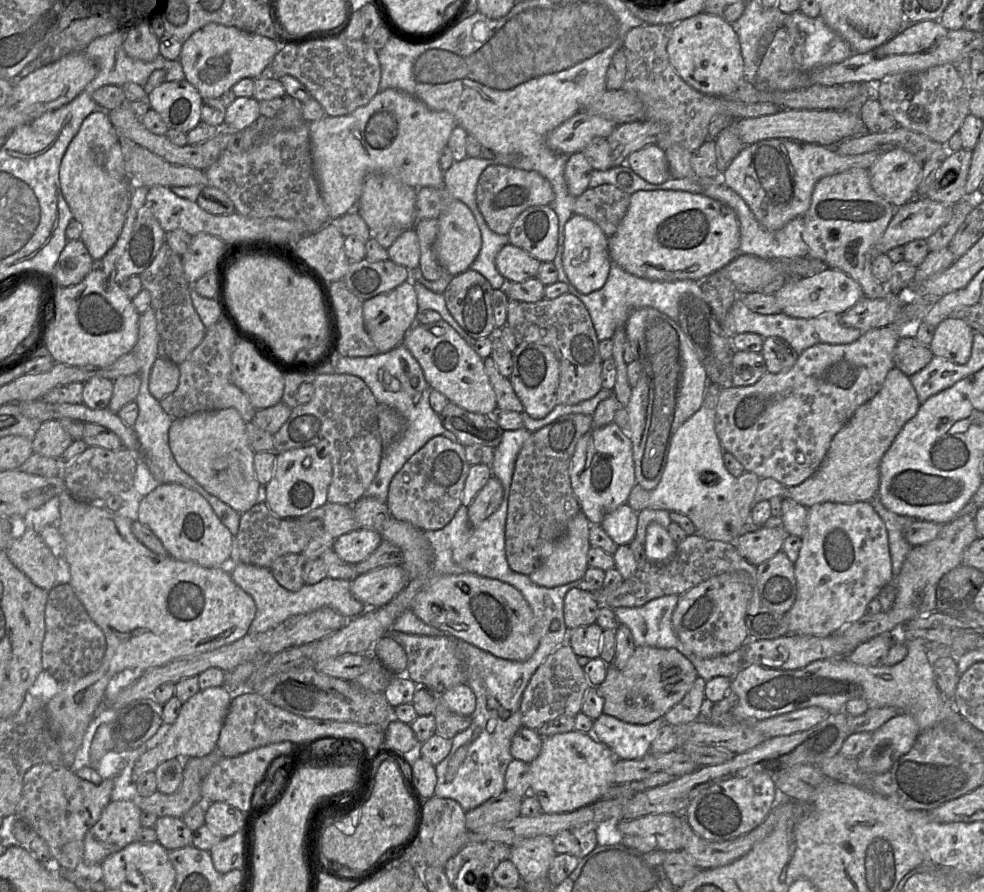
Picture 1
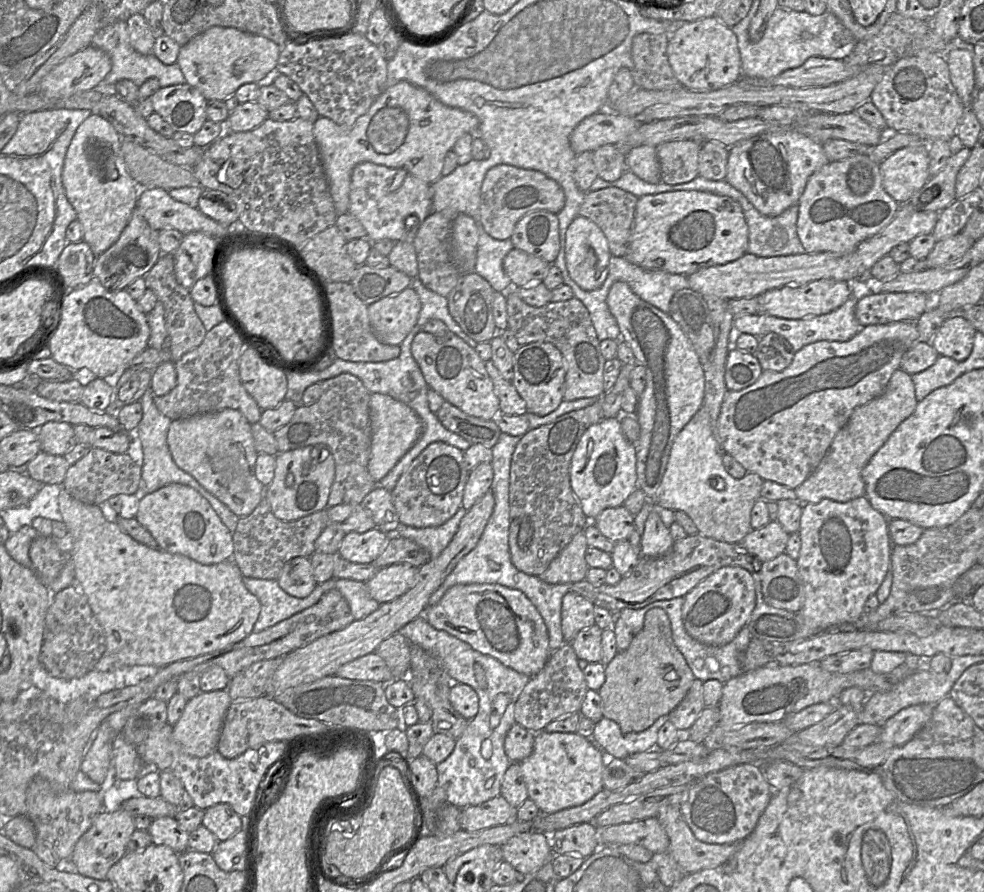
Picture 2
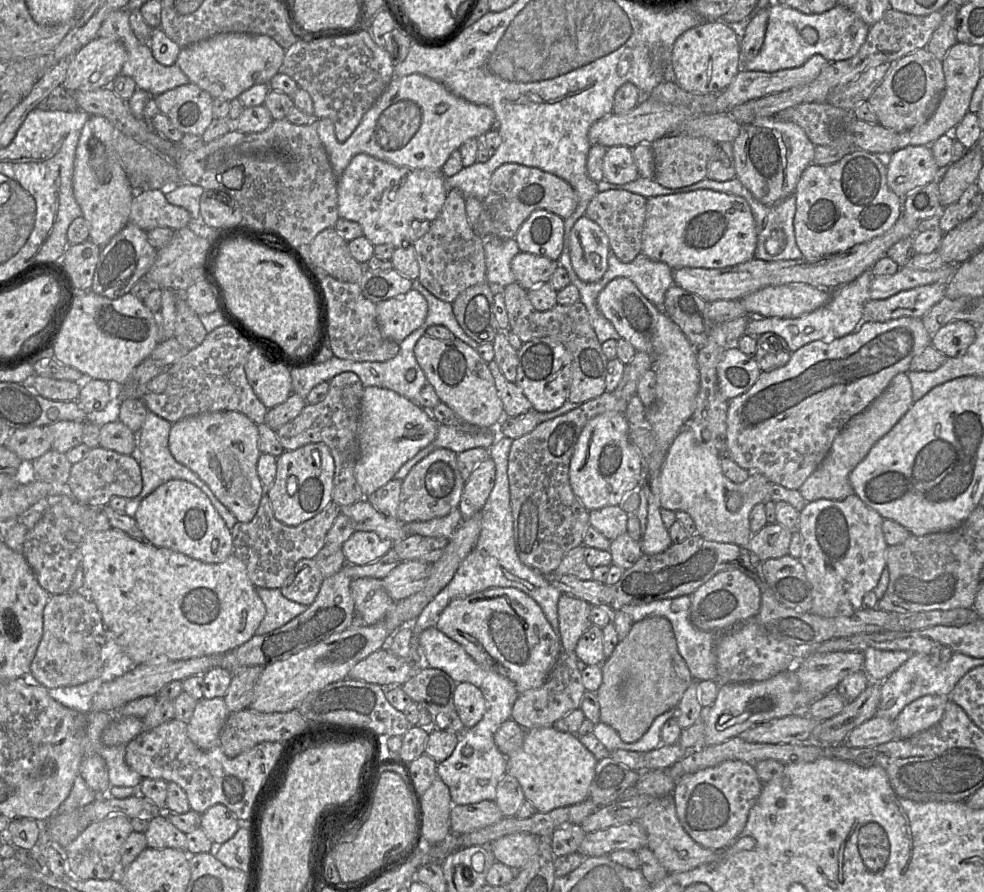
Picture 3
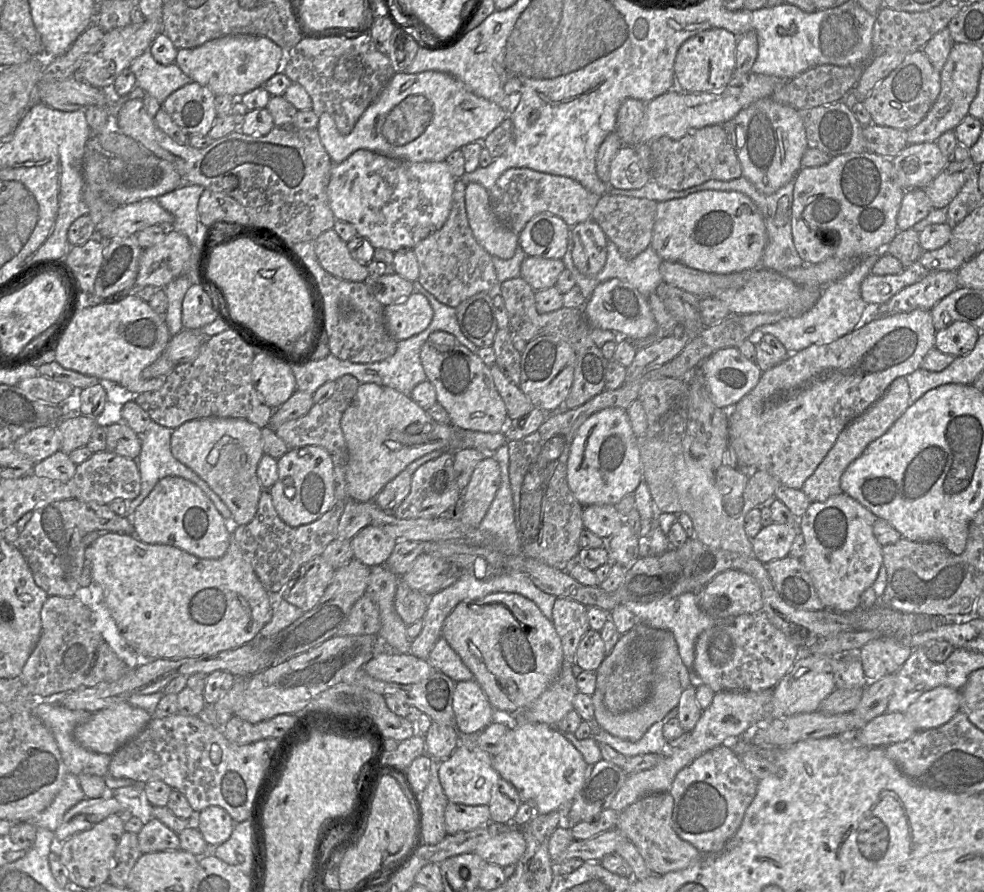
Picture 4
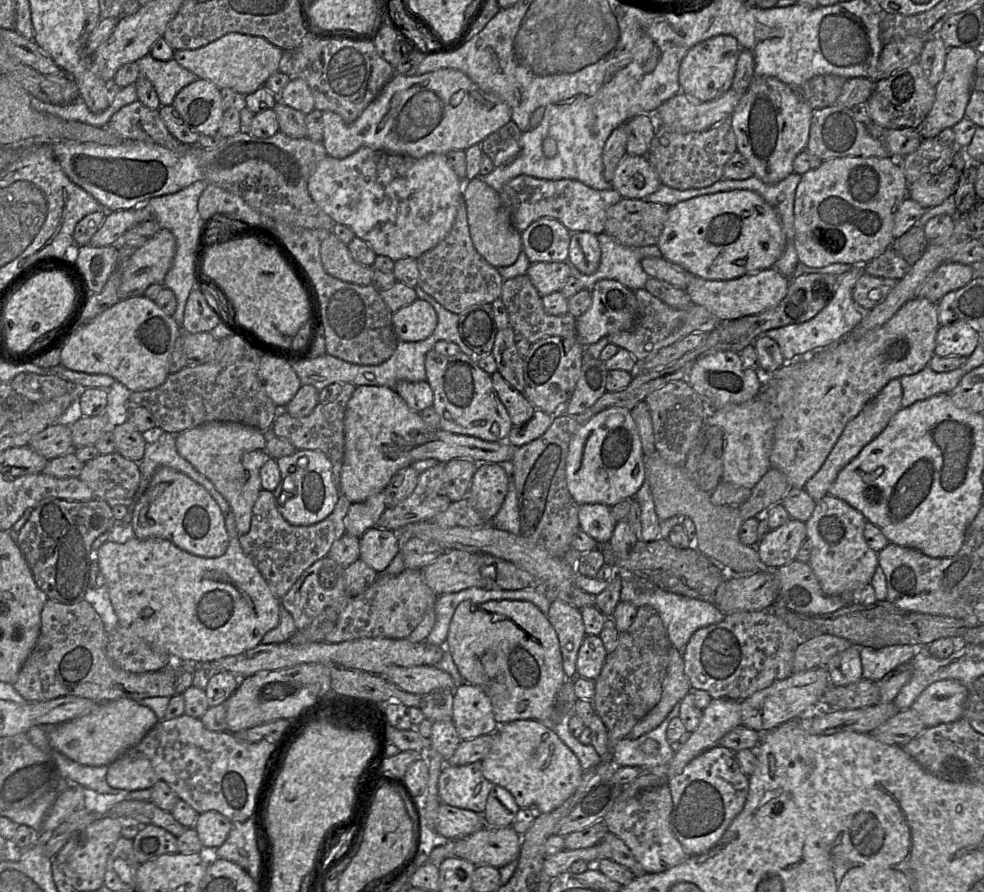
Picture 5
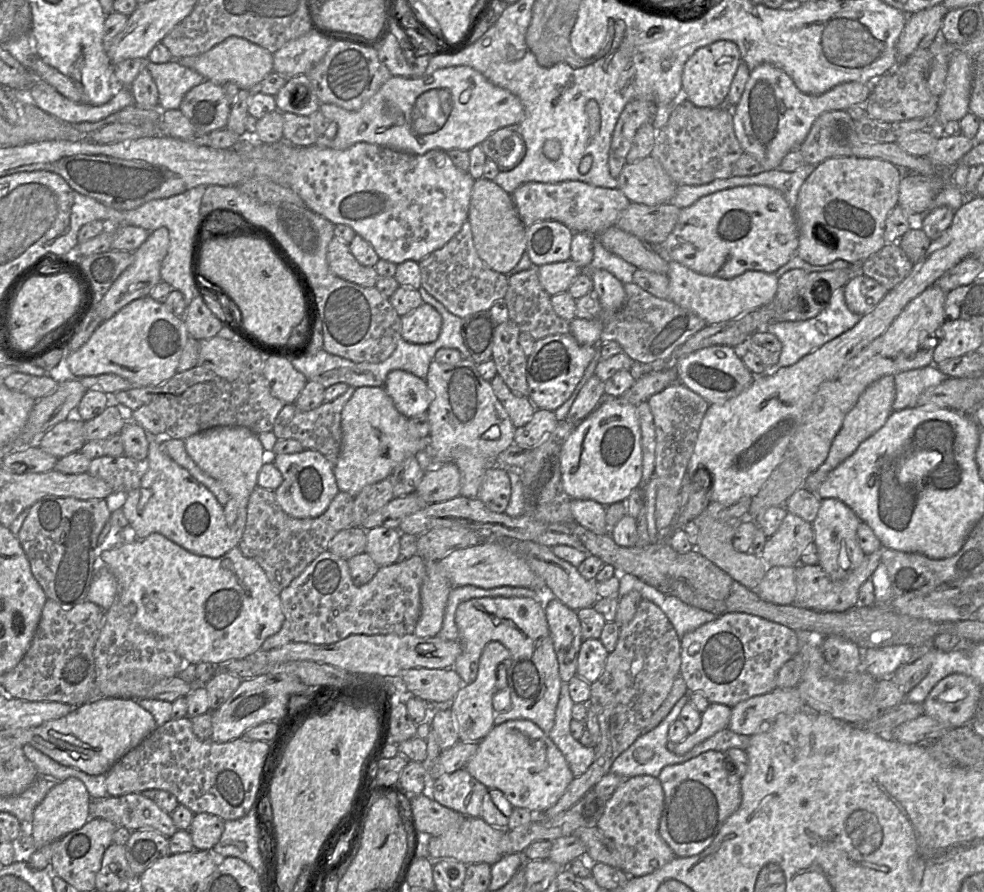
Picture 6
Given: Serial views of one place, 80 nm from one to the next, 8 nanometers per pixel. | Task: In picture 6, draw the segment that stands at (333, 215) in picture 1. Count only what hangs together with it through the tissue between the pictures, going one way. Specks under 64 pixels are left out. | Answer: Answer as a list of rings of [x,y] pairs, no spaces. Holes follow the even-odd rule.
[[[469,66],[440,68],[434,71],[431,75],[423,75],[421,77],[406,78],[401,76],[392,76],[359,110],[349,111],[334,104],[320,104],[319,111],[328,120],[334,122],[337,125],[337,134],[331,142],[331,148],[335,150],[345,150],[356,143],[366,142],[370,144],[377,144],[383,147],[390,147],[414,155],[422,155],[430,150],[443,150],[445,152],[450,150],[469,151],[474,146],[480,145],[486,138],[488,138],[498,129],[514,124],[519,124],[524,118],[524,107],[517,96],[504,88],[492,84],[480,72]]]

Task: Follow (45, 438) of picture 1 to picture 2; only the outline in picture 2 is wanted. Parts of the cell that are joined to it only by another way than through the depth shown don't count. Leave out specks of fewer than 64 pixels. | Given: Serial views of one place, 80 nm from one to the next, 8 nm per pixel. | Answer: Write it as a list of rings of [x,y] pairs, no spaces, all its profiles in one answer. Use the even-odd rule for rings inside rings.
[[[46,422],[37,429],[41,451],[52,455],[65,455],[78,442],[73,426],[66,422]]]

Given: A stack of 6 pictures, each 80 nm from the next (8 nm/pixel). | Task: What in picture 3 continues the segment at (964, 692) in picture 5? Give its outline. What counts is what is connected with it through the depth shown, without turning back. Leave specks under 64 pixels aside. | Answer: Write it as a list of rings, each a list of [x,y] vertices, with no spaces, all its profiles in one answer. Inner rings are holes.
[[[927,695],[903,708],[894,720],[896,739],[910,738],[940,721],[949,697]]]

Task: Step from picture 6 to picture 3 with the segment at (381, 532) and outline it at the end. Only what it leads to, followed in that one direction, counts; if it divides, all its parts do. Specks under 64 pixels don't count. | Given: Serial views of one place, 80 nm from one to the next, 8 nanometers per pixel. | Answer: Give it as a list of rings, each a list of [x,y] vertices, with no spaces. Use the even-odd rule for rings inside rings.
[[[355,531],[341,548],[348,564],[364,566],[382,558],[393,548],[393,545],[393,541],[381,538],[375,532]]]

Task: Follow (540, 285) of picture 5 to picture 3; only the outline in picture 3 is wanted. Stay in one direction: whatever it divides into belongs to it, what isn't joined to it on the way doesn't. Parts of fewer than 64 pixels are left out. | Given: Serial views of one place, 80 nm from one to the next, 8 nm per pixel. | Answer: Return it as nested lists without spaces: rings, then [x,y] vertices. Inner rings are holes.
[[[520,251],[512,259],[510,266],[516,283],[525,290],[530,290],[548,283],[559,264],[558,261]]]

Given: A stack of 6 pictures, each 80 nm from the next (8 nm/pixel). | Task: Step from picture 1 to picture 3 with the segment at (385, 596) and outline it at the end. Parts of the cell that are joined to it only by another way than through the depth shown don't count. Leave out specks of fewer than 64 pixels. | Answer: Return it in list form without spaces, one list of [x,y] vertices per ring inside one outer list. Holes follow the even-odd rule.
[[[402,561],[381,579],[384,590],[393,602],[412,596],[425,586],[430,565],[420,561]]]

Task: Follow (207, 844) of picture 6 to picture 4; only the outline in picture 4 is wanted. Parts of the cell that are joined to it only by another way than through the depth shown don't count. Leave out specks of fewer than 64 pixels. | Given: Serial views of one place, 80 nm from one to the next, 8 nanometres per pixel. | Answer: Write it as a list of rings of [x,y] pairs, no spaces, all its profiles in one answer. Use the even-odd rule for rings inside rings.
[[[210,806],[196,814],[194,825],[208,846],[215,848],[230,838],[235,822],[223,808]]]

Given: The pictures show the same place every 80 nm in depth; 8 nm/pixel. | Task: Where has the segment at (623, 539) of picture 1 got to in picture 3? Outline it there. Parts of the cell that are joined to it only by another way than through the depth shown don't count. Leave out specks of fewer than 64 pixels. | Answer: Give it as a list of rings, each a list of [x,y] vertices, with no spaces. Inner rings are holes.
[[[606,506],[589,511],[589,524],[608,540],[627,532],[628,514],[620,506]]]

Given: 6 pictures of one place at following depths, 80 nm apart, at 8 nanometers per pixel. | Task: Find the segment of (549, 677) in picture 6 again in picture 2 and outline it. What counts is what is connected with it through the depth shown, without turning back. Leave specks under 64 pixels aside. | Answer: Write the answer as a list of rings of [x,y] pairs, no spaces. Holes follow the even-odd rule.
[[[457,584],[449,588],[437,604],[428,606],[420,617],[435,629],[447,632],[474,650],[529,677],[540,672],[552,653],[543,618],[518,589],[499,584]]]

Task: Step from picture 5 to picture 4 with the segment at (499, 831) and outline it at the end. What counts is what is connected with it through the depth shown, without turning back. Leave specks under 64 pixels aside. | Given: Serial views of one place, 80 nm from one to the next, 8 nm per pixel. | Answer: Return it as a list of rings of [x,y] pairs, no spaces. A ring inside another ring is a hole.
[[[514,828],[502,832],[475,849],[474,853],[479,855],[486,863],[506,867],[516,865],[526,850],[526,841],[521,828]]]

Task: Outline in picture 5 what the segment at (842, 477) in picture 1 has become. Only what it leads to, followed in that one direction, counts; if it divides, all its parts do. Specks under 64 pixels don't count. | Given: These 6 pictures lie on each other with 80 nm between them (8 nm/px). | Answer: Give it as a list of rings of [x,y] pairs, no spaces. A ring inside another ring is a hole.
[[[899,378],[890,380],[861,411],[845,426],[820,469],[806,482],[804,489],[817,502],[828,495],[838,473],[888,425],[891,418],[902,408],[902,386]]]

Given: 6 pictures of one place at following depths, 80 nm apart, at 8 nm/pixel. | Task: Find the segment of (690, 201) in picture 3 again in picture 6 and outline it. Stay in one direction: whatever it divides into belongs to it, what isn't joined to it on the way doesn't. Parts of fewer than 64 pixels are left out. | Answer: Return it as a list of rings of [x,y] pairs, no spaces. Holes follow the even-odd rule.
[[[749,185],[749,186],[739,186],[716,192],[714,194],[700,198],[689,207],[682,208],[680,210],[678,221],[674,229],[668,235],[665,241],[660,245],[652,245],[652,246],[659,246],[661,253],[668,260],[676,261],[697,273],[708,276],[715,276],[723,279],[731,279],[736,276],[742,275],[747,271],[775,273],[782,266],[788,263],[793,256],[797,255],[798,245],[799,245],[799,232],[795,210],[788,204],[783,194],[771,187],[763,185]]]

